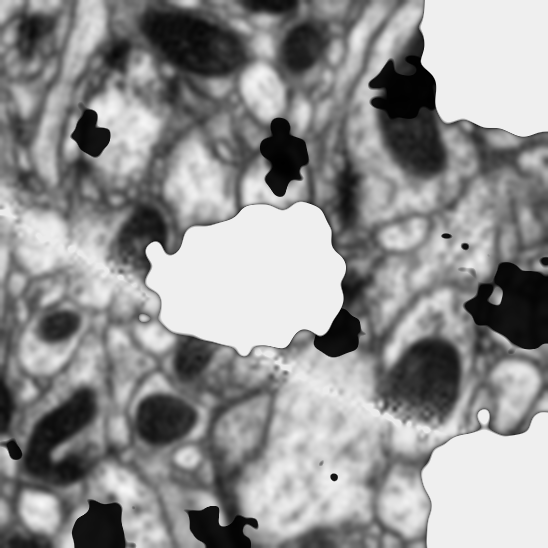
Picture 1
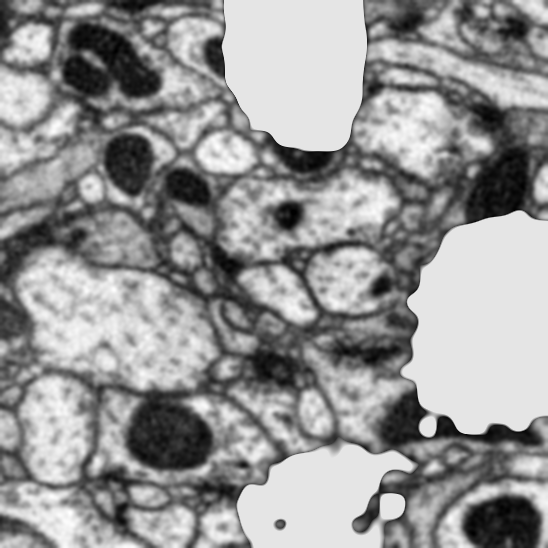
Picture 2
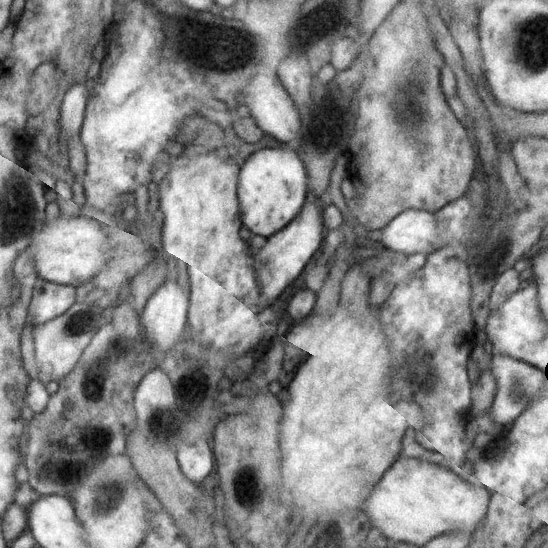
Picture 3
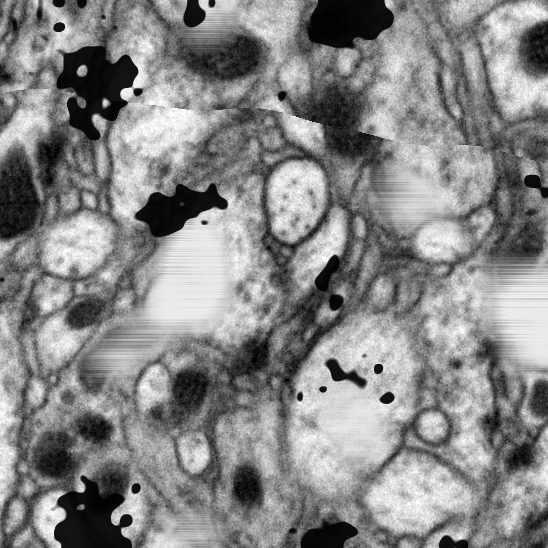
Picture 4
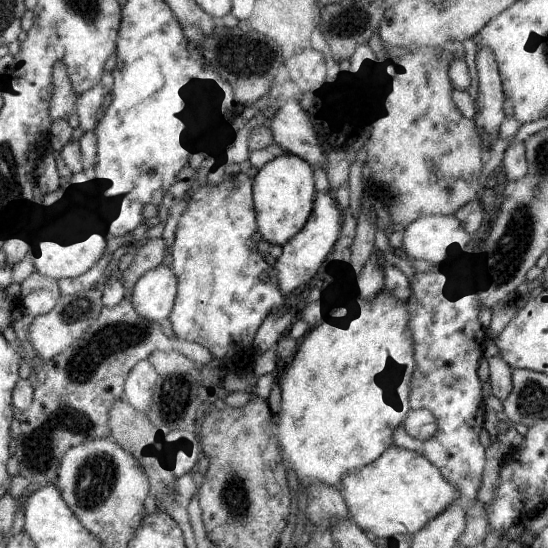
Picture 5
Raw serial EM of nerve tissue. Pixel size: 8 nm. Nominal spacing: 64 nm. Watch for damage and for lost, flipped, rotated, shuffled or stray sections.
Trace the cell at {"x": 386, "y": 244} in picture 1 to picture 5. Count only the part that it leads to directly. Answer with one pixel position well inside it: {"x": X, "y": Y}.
{"x": 441, "y": 240}

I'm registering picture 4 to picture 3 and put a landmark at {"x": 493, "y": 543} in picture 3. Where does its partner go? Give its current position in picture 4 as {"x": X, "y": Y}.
{"x": 492, "y": 536}

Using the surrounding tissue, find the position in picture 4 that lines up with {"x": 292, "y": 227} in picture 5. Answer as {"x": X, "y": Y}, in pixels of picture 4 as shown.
{"x": 304, "y": 228}

